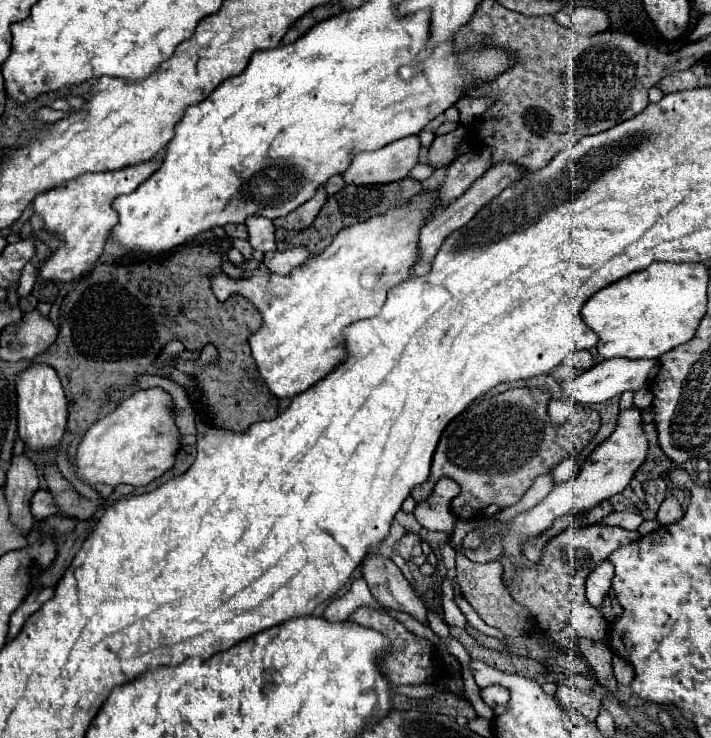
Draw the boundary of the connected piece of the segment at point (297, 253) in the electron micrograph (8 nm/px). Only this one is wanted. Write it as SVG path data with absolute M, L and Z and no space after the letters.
M293 247L285 251L275 251L269 259L269 253L265 253L263 263L277 275L289 275L295 267L305 263L311 257L311 251L307 247Z

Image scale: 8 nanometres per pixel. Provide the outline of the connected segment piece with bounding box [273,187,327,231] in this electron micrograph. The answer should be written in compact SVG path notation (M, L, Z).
M323 187L317 189L317 193L313 195L313 199L309 199L307 203L303 203L301 207L297 207L293 213L281 217L281 219L275 219L273 225L275 227L283 227L283 229L305 229L313 223L313 219L317 217L317 213L321 211L321 207L325 205L327 201L327 193Z

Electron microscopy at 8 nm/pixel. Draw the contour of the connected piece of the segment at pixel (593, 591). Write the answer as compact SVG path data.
M603 561L589 577L587 577L587 599L595 609L601 609L603 597L611 589L613 579L613 565L609 561Z

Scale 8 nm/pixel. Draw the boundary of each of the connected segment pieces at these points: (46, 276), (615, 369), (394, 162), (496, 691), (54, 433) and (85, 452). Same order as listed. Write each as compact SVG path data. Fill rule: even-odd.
M161 157L135 167L125 167L121 171L81 175L73 179L73 183L69 181L63 187L37 195L33 201L33 211L43 219L45 231L57 235L61 245L47 257L47 261L35 271L35 275L43 281L69 283L89 271L103 253L103 245L109 231L113 229L113 223L117 223L117 211L111 207L113 199L123 193L133 193L153 171L159 169L159 163Z
M609 359L609 361L601 361L599 365L591 367L589 371L565 381L561 385L563 393L577 401L579 405L595 405L601 401L607 401L615 395L621 395L625 391L637 391L637 389L645 389L649 385L649 381L657 375L659 371L659 363L657 359L647 359L647 361L631 361L631 359Z
M419 137L393 141L377 151L361 151L343 173L347 185L373 185L405 179L419 157Z
M489 685L489 687L483 687L481 689L481 699L493 707L493 705L507 705L509 701L509 689L503 687L503 685Z
M31 365L17 375L17 421L19 437L33 451L53 449L61 443L67 423L67 397L57 373L49 365Z
M159 387L141 389L129 395L113 413L93 423L75 451L73 465L79 479L89 487L117 487L121 483L143 487L161 477L173 467L181 437L179 429L175 427L171 407L171 397Z

